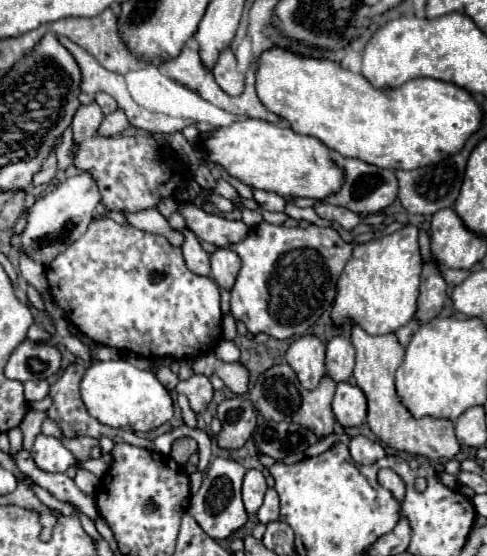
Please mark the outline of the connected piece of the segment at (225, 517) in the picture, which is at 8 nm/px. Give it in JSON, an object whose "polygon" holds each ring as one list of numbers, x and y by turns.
{"polygon":[[216,458,206,470,200,490,190,498,188,512,194,516,194,520,200,524,200,528,214,540,228,538,232,532,242,528,248,518,244,504,242,504,242,496,240,496,244,474,246,474,246,468,240,462]]}

